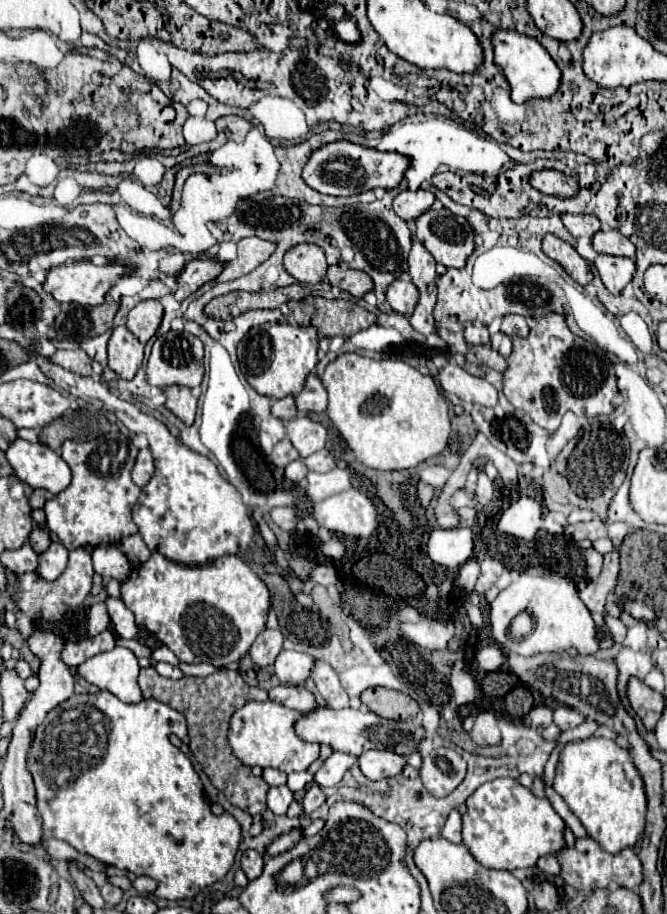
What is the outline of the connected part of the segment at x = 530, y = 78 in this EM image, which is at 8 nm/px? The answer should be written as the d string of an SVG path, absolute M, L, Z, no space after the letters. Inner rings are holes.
M499 30L493 36L493 46L495 46L495 62L511 84L513 102L523 104L531 98L551 98L559 90L561 70L549 56L549 52L535 38L513 30Z

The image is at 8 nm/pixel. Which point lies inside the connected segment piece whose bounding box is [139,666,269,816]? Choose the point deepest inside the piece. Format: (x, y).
(207, 703)

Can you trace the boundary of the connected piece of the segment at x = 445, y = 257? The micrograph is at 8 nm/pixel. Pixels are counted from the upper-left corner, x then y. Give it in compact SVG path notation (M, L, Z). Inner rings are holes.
M441 208L441 210L429 210L429 212L421 214L415 220L415 224L417 224L415 236L431 252L431 256L439 264L443 264L447 268L463 268L465 262L467 262L467 258L475 250L475 232L473 232L471 224L463 216L455 216L449 210L445 210L445 208Z

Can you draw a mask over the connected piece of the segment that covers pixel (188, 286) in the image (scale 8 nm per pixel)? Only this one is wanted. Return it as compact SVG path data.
M195 258L191 262L185 264L185 268L181 270L181 274L177 276L177 290L173 292L175 300L181 302L185 300L189 294L193 294L197 288L201 288L205 282L211 282L219 276L223 268L217 264L215 258Z

